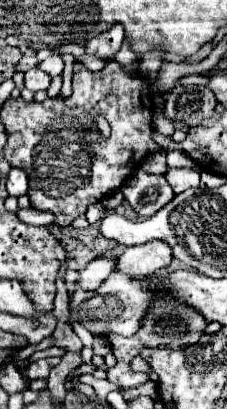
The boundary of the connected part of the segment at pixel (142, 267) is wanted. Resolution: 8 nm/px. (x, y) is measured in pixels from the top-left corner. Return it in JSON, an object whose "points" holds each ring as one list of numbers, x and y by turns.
{"points":[[146,242,142,246,128,246,116,260,116,270,126,274,154,274,166,268,172,260,172,250,166,242]]}

